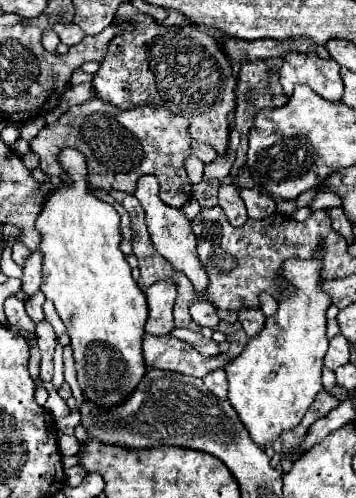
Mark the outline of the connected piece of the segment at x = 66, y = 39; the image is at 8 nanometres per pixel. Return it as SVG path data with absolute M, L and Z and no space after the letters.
M68 23L68 25L55 25L55 33L59 36L62 43L66 43L68 47L80 43L84 39L84 31L76 25L76 23Z

